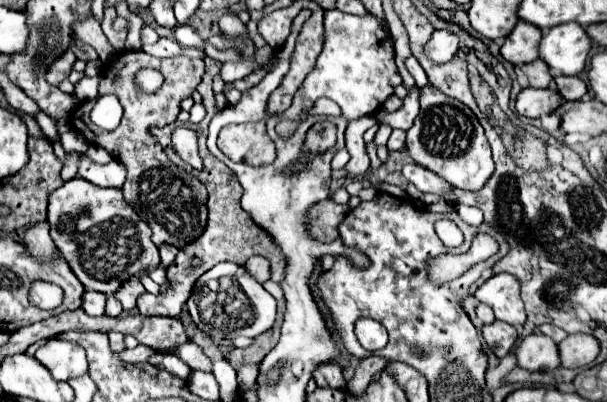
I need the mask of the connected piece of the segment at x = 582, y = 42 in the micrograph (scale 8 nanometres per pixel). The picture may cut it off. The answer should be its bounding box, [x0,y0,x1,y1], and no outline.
[538,22,590,76]

